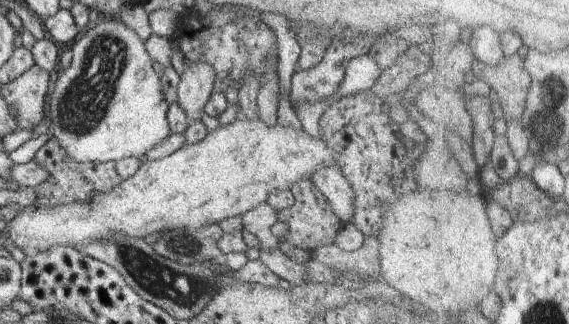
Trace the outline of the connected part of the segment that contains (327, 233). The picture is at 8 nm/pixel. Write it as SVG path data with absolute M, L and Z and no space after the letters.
M307 179L293 183L290 188L295 197L294 203L285 210L277 211L277 221L288 225L288 233L282 239L309 253L316 248L334 243L336 234L343 224L328 205L326 196L314 185L314 182Z

